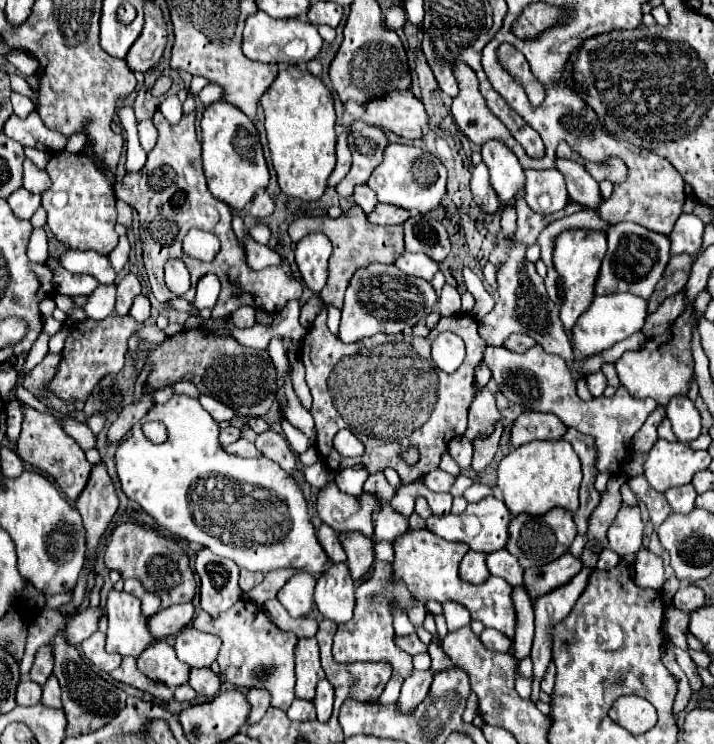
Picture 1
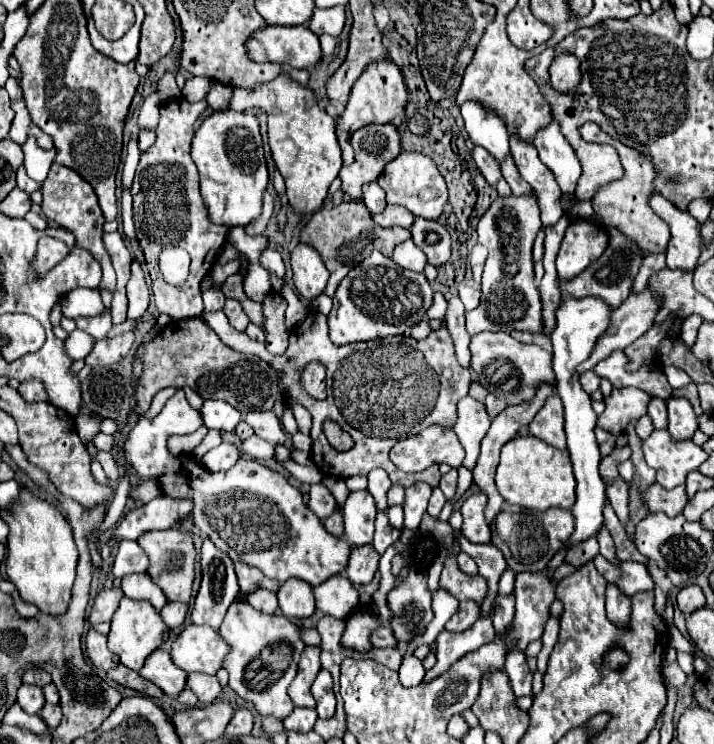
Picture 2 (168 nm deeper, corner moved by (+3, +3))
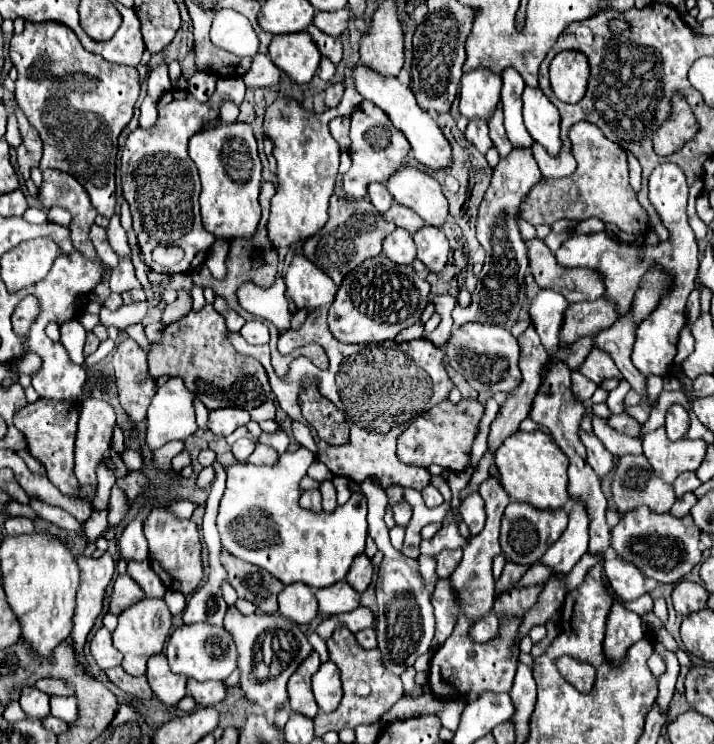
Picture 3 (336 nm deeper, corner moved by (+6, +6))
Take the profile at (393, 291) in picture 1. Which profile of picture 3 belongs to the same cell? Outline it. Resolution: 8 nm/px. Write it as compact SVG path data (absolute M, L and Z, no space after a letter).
M383 256L369 258L357 270L349 272L343 278L337 298L329 308L329 330L343 344L371 344L393 340L403 328L413 326L421 318L427 304L429 304L429 282L417 276L411 266L397 266Z

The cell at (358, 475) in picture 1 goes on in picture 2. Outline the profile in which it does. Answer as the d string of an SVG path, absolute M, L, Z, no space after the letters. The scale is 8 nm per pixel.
M178 391L154 419L138 419L126 437L124 459L140 481L152 479L166 497L192 501L190 515L194 527L232 561L258 567L266 577L280 583L298 577L316 587L346 569L352 547L372 543L376 503L366 491L350 492L343 506L344 537L332 537L322 521L304 505L302 493L284 475L260 465L256 459L242 457L232 469L212 473L196 457L172 455L168 451L166 439L170 435L190 435L200 425L200 411L190 407L184 391Z

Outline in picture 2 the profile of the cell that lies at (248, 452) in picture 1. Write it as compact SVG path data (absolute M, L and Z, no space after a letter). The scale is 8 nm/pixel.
M222 443L214 449L210 449L200 461L206 465L206 469L212 471L226 471L240 459L240 449L232 443Z

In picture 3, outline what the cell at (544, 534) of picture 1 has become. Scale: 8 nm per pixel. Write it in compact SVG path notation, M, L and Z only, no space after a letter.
M513 502L505 508L501 524L501 548L511 562L517 564L535 564L549 548L549 526L551 526L551 544L565 532L567 514L563 508L557 510L539 510L527 502Z

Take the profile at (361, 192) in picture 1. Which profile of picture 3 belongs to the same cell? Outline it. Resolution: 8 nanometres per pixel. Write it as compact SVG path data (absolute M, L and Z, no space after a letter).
M369 184L369 198L371 198L371 202L373 202L373 206L383 214L385 210L389 210L391 208L391 202L393 202L393 198L391 198L391 194L389 194L389 190L385 188L385 184Z

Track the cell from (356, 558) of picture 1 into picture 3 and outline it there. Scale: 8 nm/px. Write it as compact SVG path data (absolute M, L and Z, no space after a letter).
M359 554L345 578L349 582L351 588L355 588L357 592L365 592L373 580L373 564L365 554Z

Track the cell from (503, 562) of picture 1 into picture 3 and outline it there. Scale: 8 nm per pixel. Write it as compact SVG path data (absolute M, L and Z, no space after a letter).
M445 522L441 526L441 530L431 540L421 542L421 554L437 556L441 550L445 550L445 548L461 548L461 546L465 546L465 542L467 540L457 532L457 524L455 522Z

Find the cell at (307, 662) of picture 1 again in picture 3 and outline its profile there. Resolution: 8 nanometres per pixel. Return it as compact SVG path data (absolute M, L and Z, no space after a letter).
M313 652L299 668L297 672L289 678L289 704L291 710L297 714L303 714L307 718L315 718L317 716L317 702L313 698L313 690L311 690L311 676L317 672L319 668L319 656L317 652Z

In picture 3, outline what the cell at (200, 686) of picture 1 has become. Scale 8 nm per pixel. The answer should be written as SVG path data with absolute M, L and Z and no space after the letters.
M189 678L187 680L187 692L195 698L199 706L215 706L225 698L225 684L223 682L199 682Z

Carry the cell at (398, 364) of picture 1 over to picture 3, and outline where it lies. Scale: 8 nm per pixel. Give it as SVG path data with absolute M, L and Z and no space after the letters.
M323 306L321 310L309 312L301 330L297 332L289 330L279 336L279 352L289 354L299 346L317 342L323 346L323 350L329 356L329 368L320 370L313 363L300 359L301 361L297 360L296 364L291 364L285 378L280 378L269 362L267 344L263 346L247 344L241 334L233 334L233 332L229 334L229 340L233 342L237 352L253 356L265 366L271 390L275 392L277 402L281 404L281 408L287 412L291 420L297 420L307 426L297 406L297 392L295 392L300 390L300 382L306 373L317 379L321 394L325 394L333 404L337 404L339 410L343 410L347 424L351 428L349 444L331 446L321 440L316 430L308 424L314 441L319 446L319 460L335 476L345 476L357 484L361 484L367 478L373 478L373 480L379 480L381 488L385 490L393 484L399 484L403 488L423 490L429 484L431 474L427 468L411 468L409 464L403 464L397 458L395 440L403 434L409 422L413 422L413 418L417 418L427 408L433 408L435 404L445 400L449 396L449 390L453 388L453 382L449 380L443 368L445 354L439 348L435 348L431 342L421 338L421 340L413 340L405 344L397 344L393 340L381 342L381 344L343 344L329 334L327 308Z

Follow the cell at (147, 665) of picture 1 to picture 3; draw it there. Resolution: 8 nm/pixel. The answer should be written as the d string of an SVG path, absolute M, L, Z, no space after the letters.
M157 654L157 656L149 658L145 676L149 680L153 694L167 706L175 706L187 694L187 690L185 690L187 678L181 674L173 674L169 670L165 654Z

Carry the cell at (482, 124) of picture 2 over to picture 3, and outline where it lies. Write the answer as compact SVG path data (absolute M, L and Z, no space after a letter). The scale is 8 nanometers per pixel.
M479 66L471 72L465 72L461 78L461 114L467 118L481 116L489 120L499 104L499 90L501 78L489 68Z

